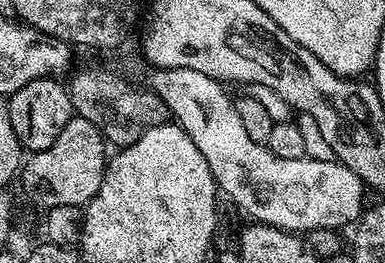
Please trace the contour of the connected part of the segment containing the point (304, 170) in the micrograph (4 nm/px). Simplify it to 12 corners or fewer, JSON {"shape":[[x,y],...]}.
{"shape":[[154,68],[148,88],[254,222],[352,226],[367,187],[336,159],[279,159],[222,82]]}

